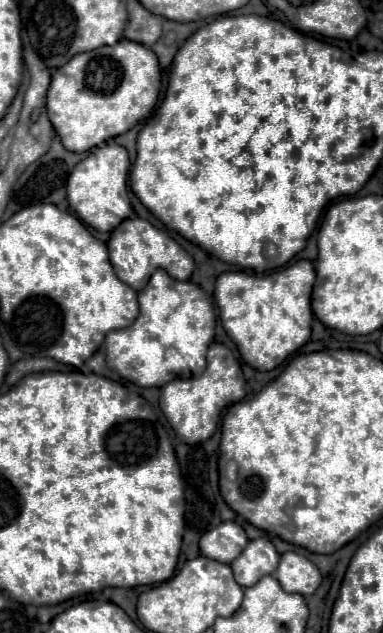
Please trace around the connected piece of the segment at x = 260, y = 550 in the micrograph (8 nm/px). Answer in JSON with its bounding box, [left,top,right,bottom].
[230,538,280,588]

